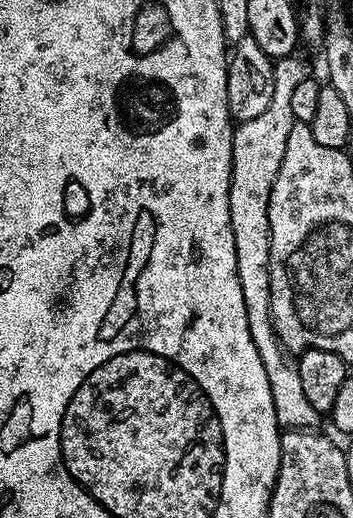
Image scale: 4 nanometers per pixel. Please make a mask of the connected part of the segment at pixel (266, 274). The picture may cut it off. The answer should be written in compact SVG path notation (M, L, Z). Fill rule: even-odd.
M293 53L285 59L274 63L274 97L270 97L270 106L258 117L250 117L250 121L236 123L232 132L232 176L228 190L230 205L230 225L234 233L234 249L238 265L238 281L242 285L242 301L246 301L246 321L250 321L250 337L254 337L254 349L258 349L258 357L262 357L262 365L266 368L266 377L270 380L270 397L274 397L274 417L281 428L290 431L315 431L321 425L321 412L310 405L306 392L302 389L302 381L298 381L295 362L289 352L280 345L280 338L272 324L270 313L270 193L274 181L278 177L278 169L282 169L282 157L286 157L286 140L290 138L290 129L294 122L292 102L296 99L296 90L304 83L308 75L308 63Z

